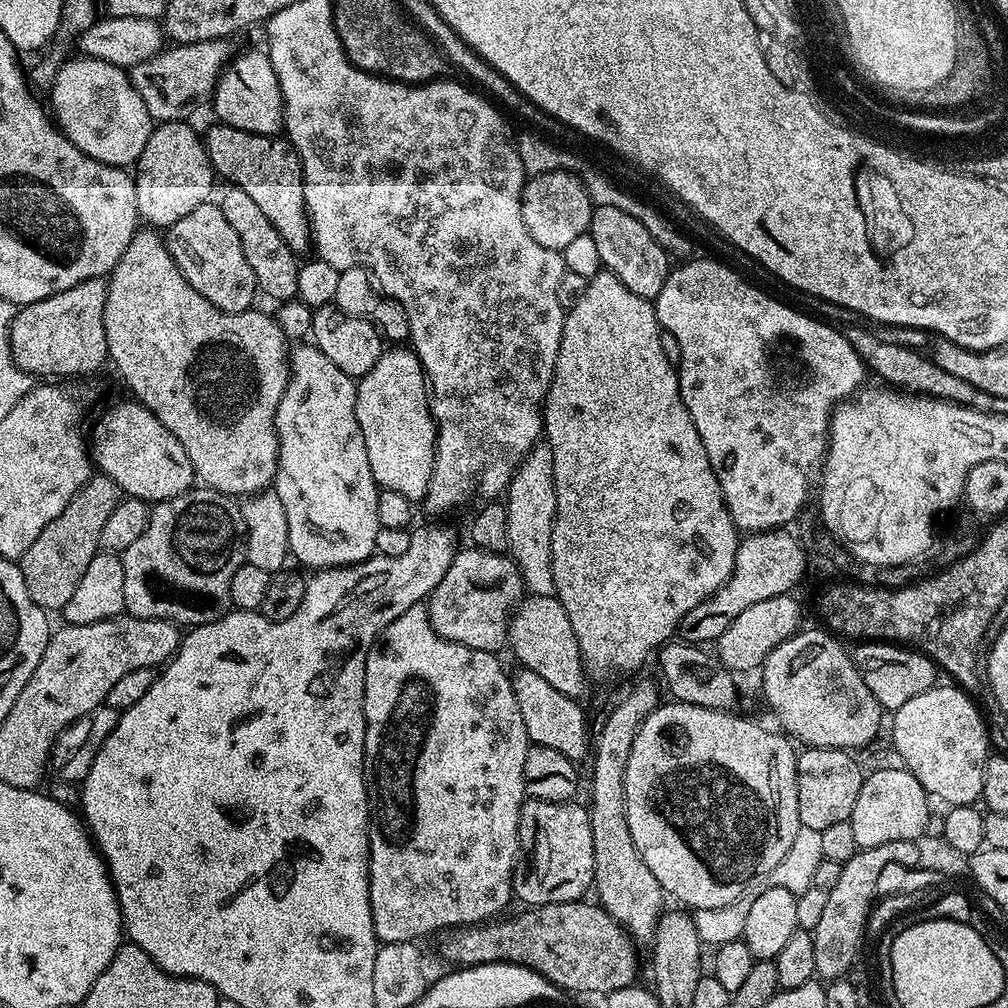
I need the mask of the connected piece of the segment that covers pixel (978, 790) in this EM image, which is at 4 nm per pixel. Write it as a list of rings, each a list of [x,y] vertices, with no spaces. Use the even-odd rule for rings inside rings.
[[[959,686],[951,687],[926,690],[891,713],[892,748],[929,797],[937,796],[948,806],[975,805],[984,795],[984,761],[990,755],[990,737],[973,697]]]

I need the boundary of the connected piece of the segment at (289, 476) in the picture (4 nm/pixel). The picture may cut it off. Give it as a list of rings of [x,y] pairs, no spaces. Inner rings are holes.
[[[311,343],[291,349],[290,379],[276,411],[276,437],[280,449],[274,490],[282,502],[282,510],[286,510],[289,553],[298,563],[312,568],[308,570],[346,568],[349,564],[360,564],[376,552],[381,489],[370,470],[366,442],[356,421],[356,385],[353,377],[342,374],[342,370]]]

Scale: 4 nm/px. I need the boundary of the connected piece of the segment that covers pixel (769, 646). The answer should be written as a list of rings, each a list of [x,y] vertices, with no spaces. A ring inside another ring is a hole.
[[[792,594],[771,596],[762,602],[754,602],[754,606],[746,606],[746,610],[726,626],[726,634],[714,642],[714,655],[733,674],[755,673],[763,665],[768,652],[786,642],[786,638],[793,636],[800,627],[800,604]]]

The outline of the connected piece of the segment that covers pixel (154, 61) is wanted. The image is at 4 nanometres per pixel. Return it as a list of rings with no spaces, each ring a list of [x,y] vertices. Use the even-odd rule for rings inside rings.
[[[219,39],[199,41],[196,44],[176,44],[165,47],[157,54],[138,62],[130,69],[134,90],[146,102],[146,110],[153,121],[184,120],[199,106],[207,101],[216,90],[220,74],[228,67],[233,55],[233,41]]]

